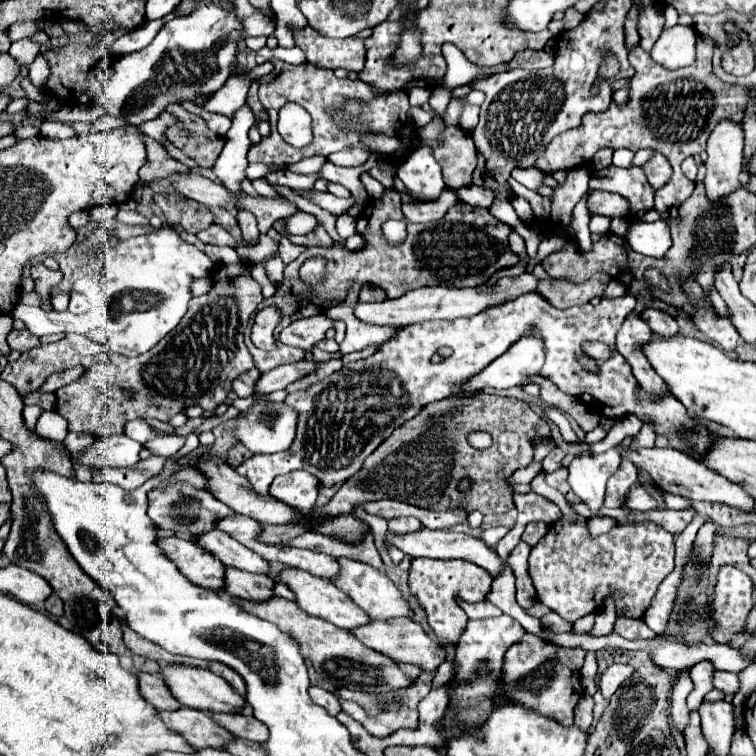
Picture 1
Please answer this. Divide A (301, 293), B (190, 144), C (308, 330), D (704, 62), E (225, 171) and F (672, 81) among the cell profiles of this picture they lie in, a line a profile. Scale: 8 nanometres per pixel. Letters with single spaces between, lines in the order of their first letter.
A
B
C
D F
E

